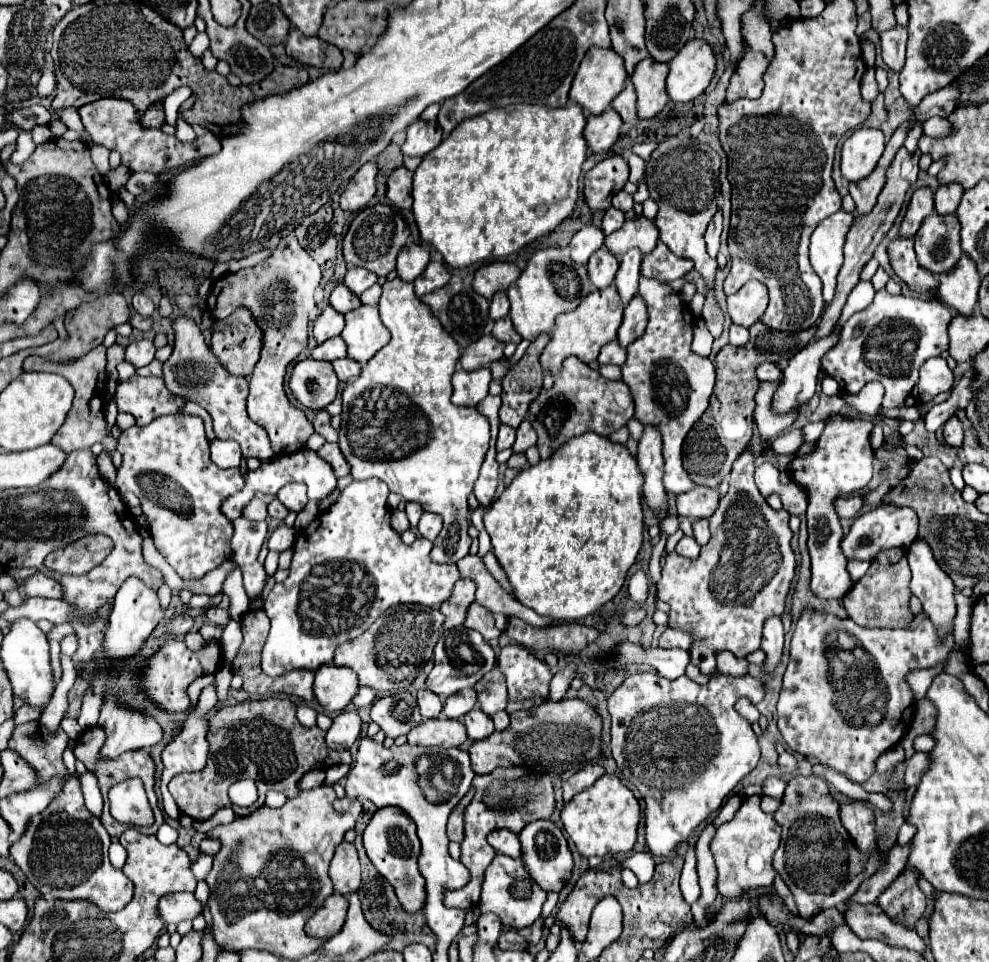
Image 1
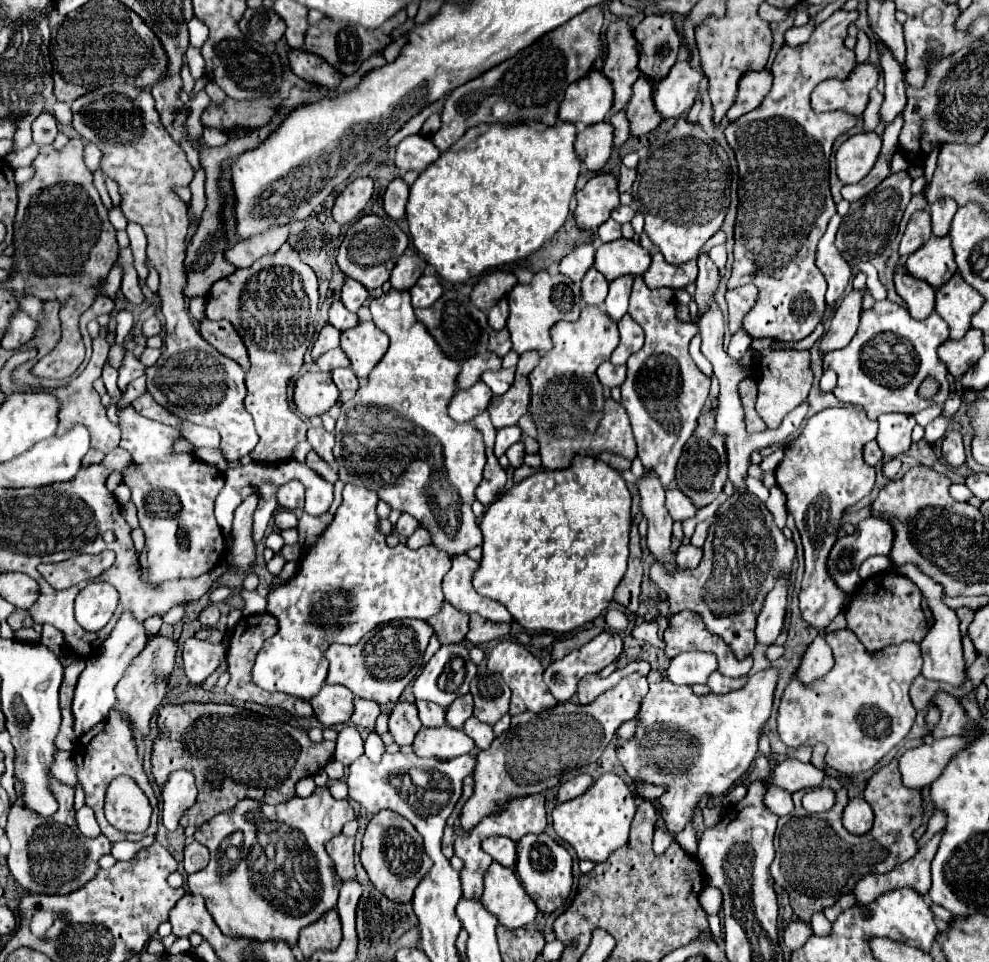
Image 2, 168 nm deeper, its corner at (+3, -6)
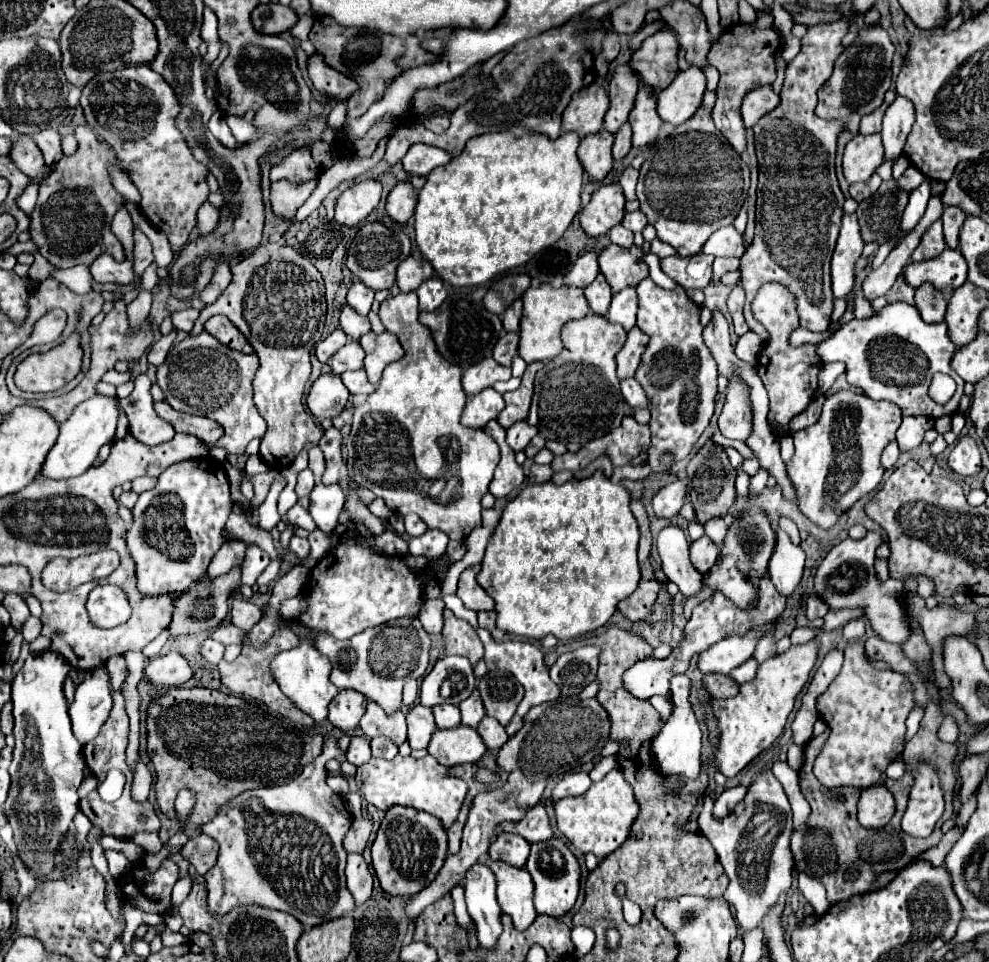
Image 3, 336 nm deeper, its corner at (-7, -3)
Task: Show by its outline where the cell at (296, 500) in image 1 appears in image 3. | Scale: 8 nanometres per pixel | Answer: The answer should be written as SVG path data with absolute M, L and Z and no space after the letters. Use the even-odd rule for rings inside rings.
M303 469L303 471L299 473L299 477L297 477L297 487L295 487L295 491L297 491L299 497L305 497L305 495L309 495L309 493L313 491L313 485L315 485L313 471L311 471L311 469Z

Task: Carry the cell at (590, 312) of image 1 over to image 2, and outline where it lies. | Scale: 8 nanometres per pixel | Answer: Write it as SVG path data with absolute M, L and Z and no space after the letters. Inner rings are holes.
M583 306L579 318L575 322L559 322L553 324L551 328L551 338L553 338L553 348L541 356L539 366L529 374L531 382L531 406L529 412L533 414L533 420L539 428L545 432L553 432L555 436L565 436L573 438L577 432L587 430L595 432L601 416L603 416L603 386L595 376L595 370L601 362L609 360L611 352L619 344L619 332L617 332L617 322L607 318L601 306Z

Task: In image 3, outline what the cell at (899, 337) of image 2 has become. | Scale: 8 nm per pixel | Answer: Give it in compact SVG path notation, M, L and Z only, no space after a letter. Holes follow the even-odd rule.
M899 301L885 305L869 319L849 321L829 339L817 345L817 355L821 357L821 361L843 361L847 365L849 383L863 389L867 397L891 401L901 409L903 415L925 415L931 419L955 411L963 395L965 381L951 369L953 351L955 345L947 335L945 323L925 323L913 305ZM935 373L947 373L957 383L955 397L947 405L937 405L927 395Z

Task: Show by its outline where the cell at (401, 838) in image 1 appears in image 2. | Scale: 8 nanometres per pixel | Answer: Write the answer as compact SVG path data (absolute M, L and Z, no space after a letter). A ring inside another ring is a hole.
M381 810L371 818L365 830L361 864L367 870L373 886L393 902L411 902L419 880L433 866L423 850L423 838L419 836L419 832L409 820L391 810Z

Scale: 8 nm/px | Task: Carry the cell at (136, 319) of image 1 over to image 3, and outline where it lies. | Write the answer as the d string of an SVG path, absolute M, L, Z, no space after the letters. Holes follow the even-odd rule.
M185 309L185 311L175 311L173 313L173 325L185 333L193 329L195 319L199 317L199 309Z

